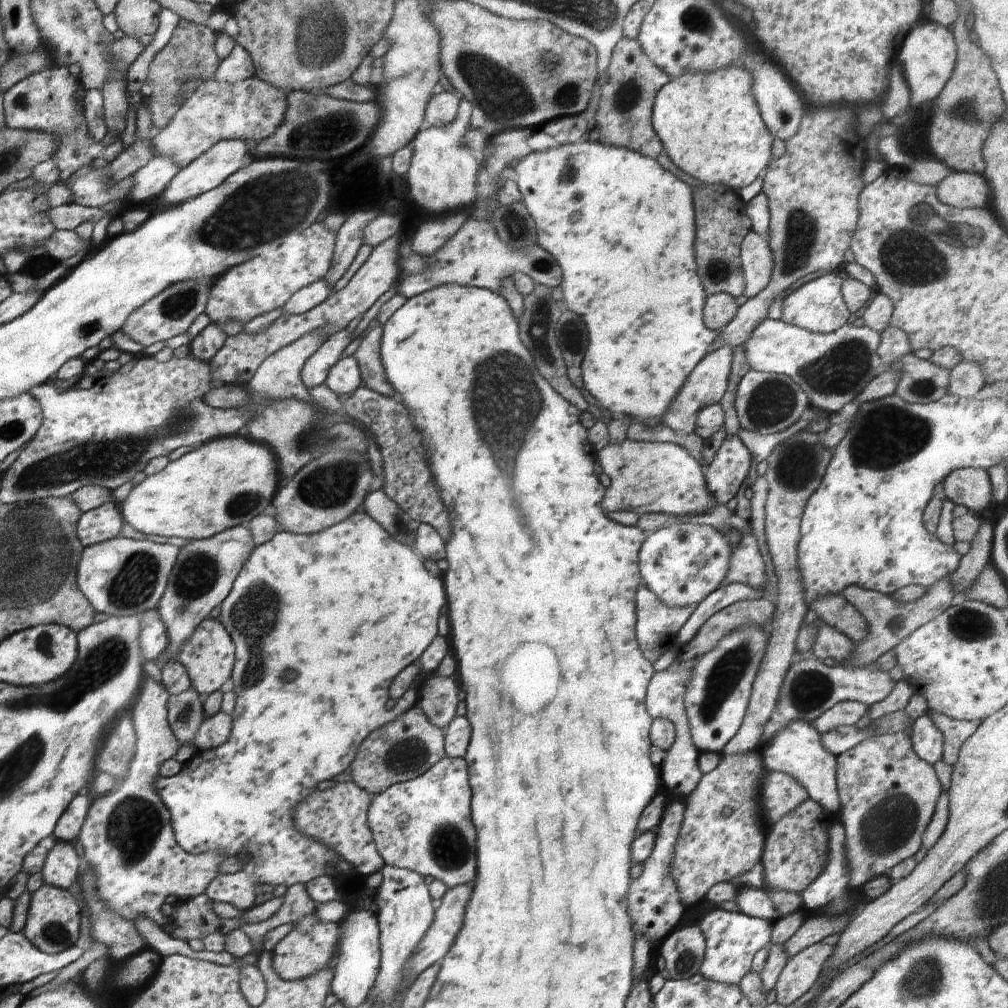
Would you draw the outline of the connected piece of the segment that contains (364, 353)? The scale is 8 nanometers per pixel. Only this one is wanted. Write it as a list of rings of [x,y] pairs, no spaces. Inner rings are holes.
[[[375,320],[374,326],[368,327],[354,352],[353,357],[360,368],[361,378],[365,386],[382,396],[395,398],[396,392],[386,380],[386,372],[382,366],[381,338],[383,326]]]

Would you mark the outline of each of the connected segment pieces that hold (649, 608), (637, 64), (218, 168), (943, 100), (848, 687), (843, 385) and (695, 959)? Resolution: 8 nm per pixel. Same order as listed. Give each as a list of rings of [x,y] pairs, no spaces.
[[[640,582],[636,590],[635,603],[636,642],[643,657],[654,663],[676,640],[678,631],[694,612],[694,606],[664,606],[664,602],[660,602],[644,582]]]
[[[622,37],[616,44],[605,72],[608,81],[601,86],[594,137],[606,146],[627,148],[657,160],[664,147],[654,130],[651,114],[659,90],[673,78],[647,60],[644,54],[637,39]]]
[[[220,140],[216,142],[210,150],[206,150],[198,158],[195,158],[186,168],[181,168],[174,175],[174,178],[164,190],[162,196],[156,201],[156,208],[166,207],[186,202],[188,199],[196,198],[204,194],[219,184],[222,184],[226,178],[234,174],[242,165],[242,159],[246,154],[251,154],[251,150],[244,140]]]
[[[958,14],[954,22],[956,66],[952,78],[931,104],[929,146],[936,158],[944,161],[952,171],[982,175],[986,168],[986,162],[982,158],[982,145],[992,126],[998,120],[1007,118],[1007,109],[990,58],[970,38],[966,16],[968,14]]]
[[[803,659],[792,663],[784,682],[780,688],[780,696],[776,704],[770,722],[764,726],[763,737],[760,739],[757,750],[762,744],[770,740],[772,734],[778,732],[778,728],[786,726],[794,720],[806,720],[812,722],[823,712],[826,712],[844,700],[856,701],[866,704],[868,707],[876,702],[882,702],[891,694],[895,682],[890,678],[889,672],[876,666],[876,662],[870,662],[868,666],[834,665],[827,666],[824,661]]]
[[[766,317],[752,330],[752,336],[742,346],[744,346],[744,354],[750,370],[789,376],[807,394],[812,409],[829,413],[838,412],[848,402],[853,402],[868,383],[880,373],[882,367],[877,351],[880,346],[880,333],[867,326],[846,323],[836,332],[818,334]]]
[[[698,925],[674,929],[662,942],[660,951],[669,979],[686,980],[699,973],[706,940]]]

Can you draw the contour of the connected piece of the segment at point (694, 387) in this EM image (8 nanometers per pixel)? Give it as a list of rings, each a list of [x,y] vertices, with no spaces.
[[[720,346],[718,350],[709,352],[694,366],[694,370],[688,374],[686,382],[682,384],[680,392],[672,400],[664,418],[663,424],[670,427],[679,436],[688,435],[695,432],[697,413],[705,406],[719,403],[724,396],[728,386],[728,379],[731,373],[731,364],[734,354],[734,348],[730,346]]]

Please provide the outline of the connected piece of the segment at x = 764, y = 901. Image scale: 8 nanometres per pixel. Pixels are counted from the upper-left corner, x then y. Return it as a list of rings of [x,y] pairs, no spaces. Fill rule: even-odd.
[[[748,886],[740,887],[734,903],[739,913],[751,917],[762,918],[773,922],[778,918],[778,912],[770,900],[770,893],[765,889],[755,889]]]

